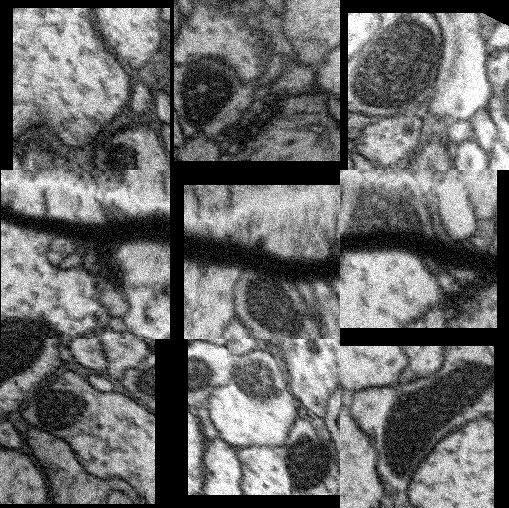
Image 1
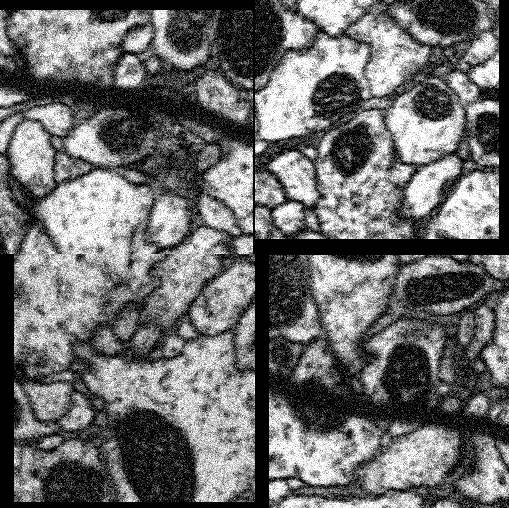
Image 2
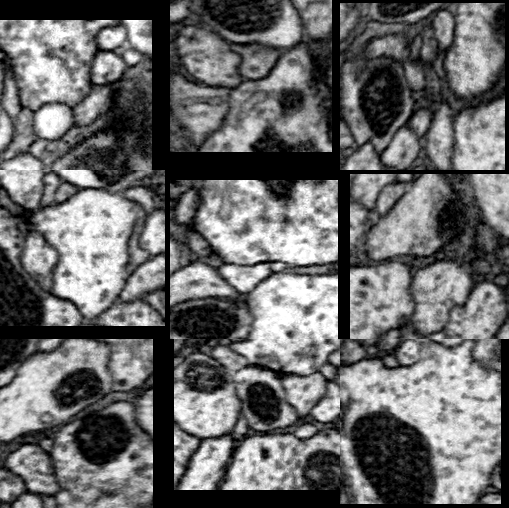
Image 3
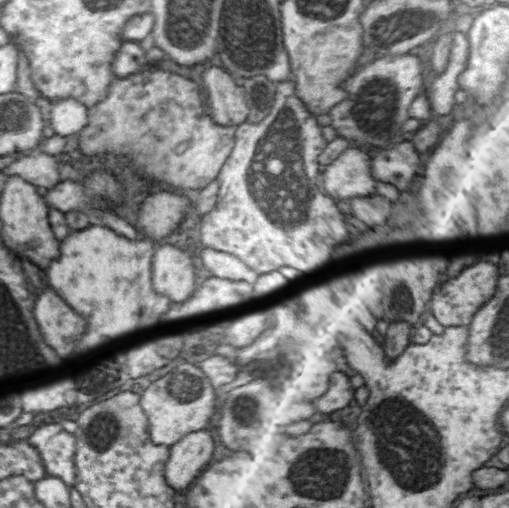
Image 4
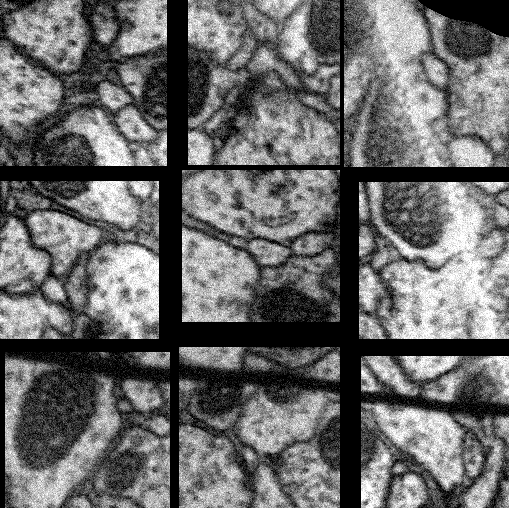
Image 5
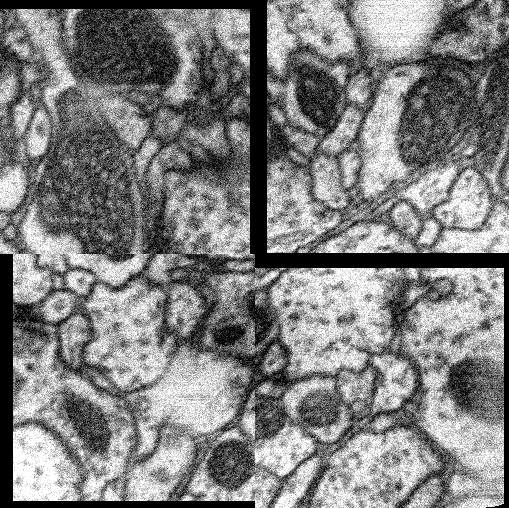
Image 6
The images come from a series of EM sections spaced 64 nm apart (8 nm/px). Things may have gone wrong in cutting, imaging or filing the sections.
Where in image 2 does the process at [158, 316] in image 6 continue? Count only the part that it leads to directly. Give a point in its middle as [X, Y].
[94, 223]

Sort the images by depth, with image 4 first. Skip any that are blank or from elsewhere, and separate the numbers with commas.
4, 2, 3, 1, 5, 6

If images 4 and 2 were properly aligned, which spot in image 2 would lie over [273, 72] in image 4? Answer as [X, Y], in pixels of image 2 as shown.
[299, 326]

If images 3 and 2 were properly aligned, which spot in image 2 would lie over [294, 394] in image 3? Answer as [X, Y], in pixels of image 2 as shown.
[37, 402]

